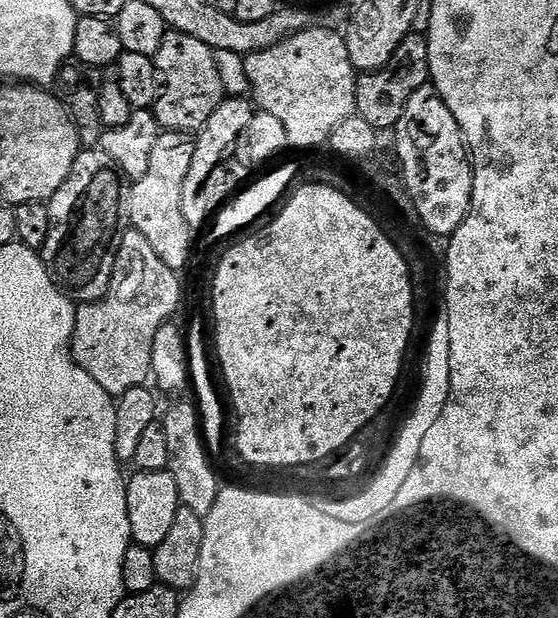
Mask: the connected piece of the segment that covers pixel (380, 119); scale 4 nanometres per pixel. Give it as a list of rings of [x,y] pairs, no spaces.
[[[414,31],[399,43],[392,59],[374,73],[361,73],[357,78],[357,111],[371,127],[378,131],[396,130],[399,119],[419,87],[430,84],[429,80],[429,39],[424,32]]]

